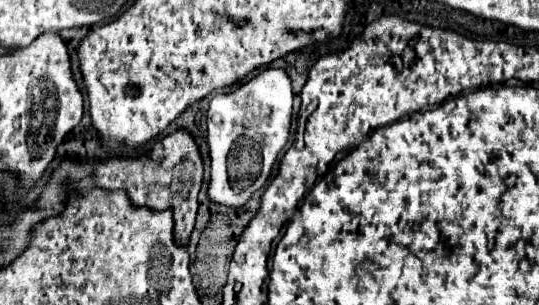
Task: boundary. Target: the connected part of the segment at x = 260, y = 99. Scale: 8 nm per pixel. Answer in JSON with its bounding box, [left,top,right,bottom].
[207,68,293,208]

